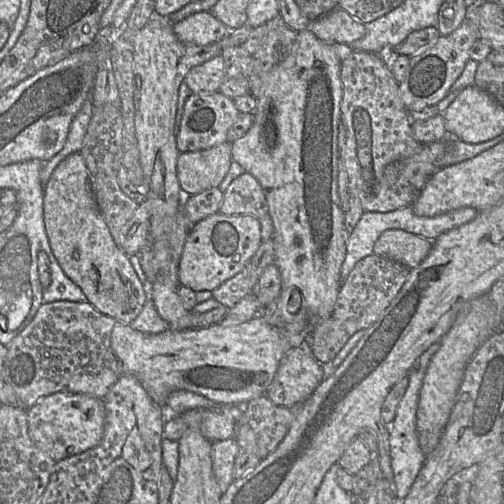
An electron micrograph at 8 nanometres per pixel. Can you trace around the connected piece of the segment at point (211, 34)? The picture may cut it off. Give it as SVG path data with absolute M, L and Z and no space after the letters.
M211 12L194 13L172 23L172 28L181 42L201 46L218 42L231 31Z

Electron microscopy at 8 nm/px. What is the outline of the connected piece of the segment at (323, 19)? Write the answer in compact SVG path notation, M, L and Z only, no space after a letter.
M336 8L311 22L308 28L327 43L351 45L365 35L365 25L345 10Z

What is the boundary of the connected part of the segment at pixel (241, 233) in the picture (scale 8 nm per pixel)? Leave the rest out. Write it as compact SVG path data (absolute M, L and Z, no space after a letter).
M221 212L212 214L193 224L186 239L178 265L180 285L197 291L213 291L222 283L240 272L262 243L260 219L252 215L226 215Z

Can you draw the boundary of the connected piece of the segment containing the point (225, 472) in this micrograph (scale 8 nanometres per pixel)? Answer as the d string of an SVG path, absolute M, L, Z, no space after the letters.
M229 438L212 444L212 468L221 493L234 481L234 464L238 453L236 439Z

